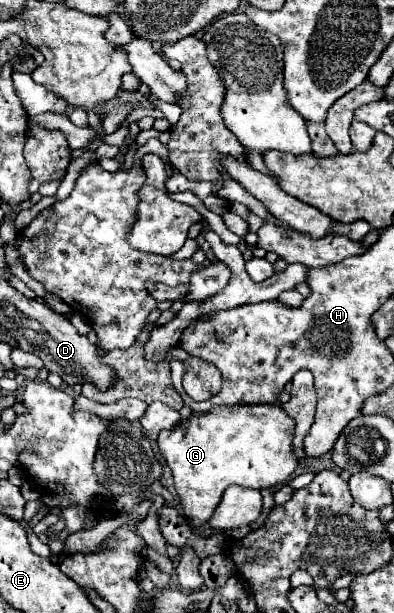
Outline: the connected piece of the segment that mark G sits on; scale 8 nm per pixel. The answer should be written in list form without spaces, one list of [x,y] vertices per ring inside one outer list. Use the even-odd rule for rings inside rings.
[[[298,371],[292,379],[290,401],[282,403],[282,407],[276,403],[214,405],[205,413],[193,413],[190,419],[180,421],[172,429],[160,431],[158,449],[172,469],[174,487],[186,517],[194,525],[208,523],[222,493],[230,485],[244,485],[262,491],[288,481],[298,467],[298,459],[306,459],[302,441],[314,423],[314,411],[314,377],[310,371]],[[292,439],[296,455],[292,455]]]

